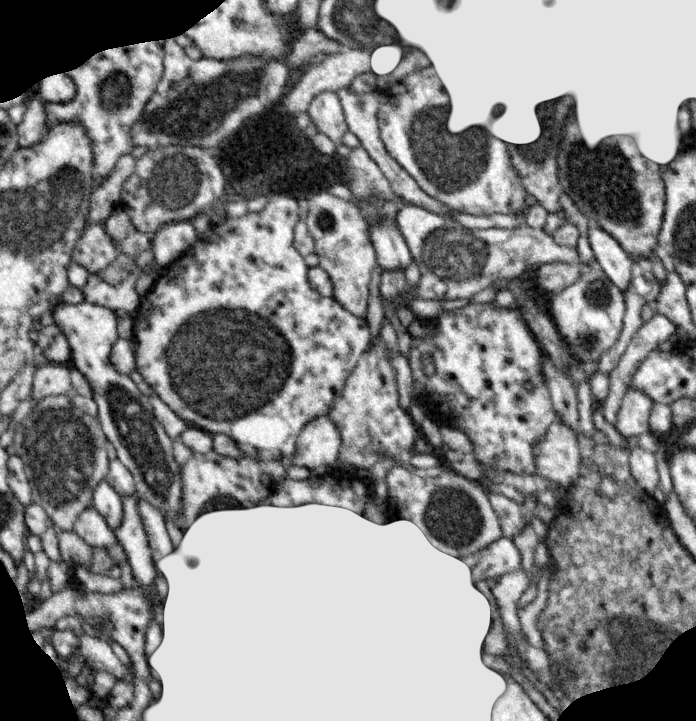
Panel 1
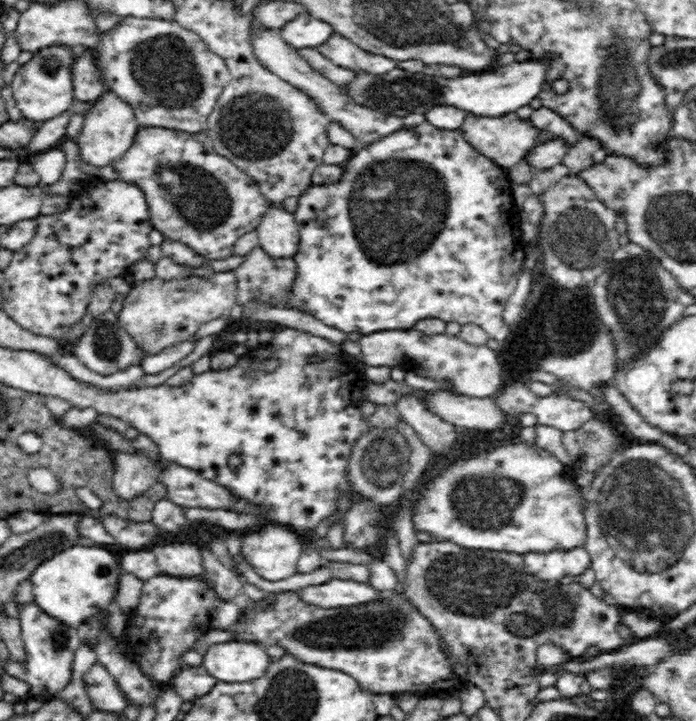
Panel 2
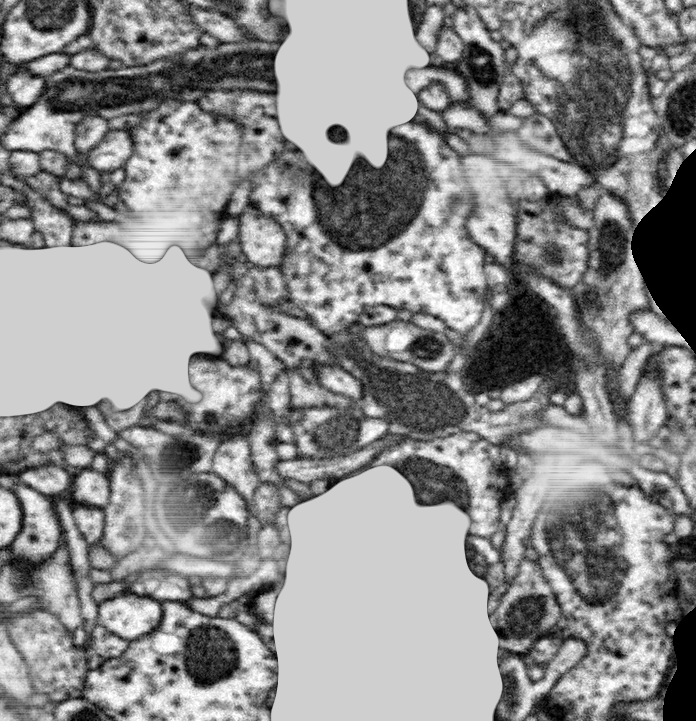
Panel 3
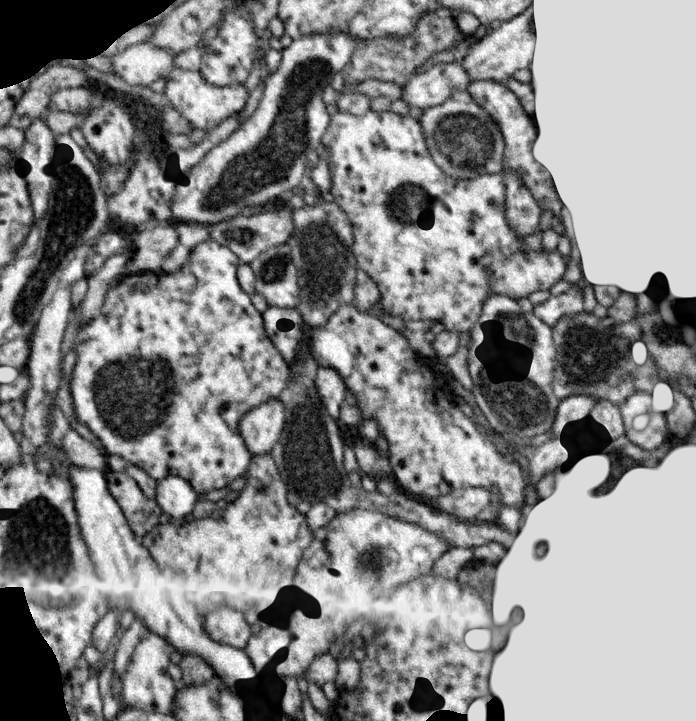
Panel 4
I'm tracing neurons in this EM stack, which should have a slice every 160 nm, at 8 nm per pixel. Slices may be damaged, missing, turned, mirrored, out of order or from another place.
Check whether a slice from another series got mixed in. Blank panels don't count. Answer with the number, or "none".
none

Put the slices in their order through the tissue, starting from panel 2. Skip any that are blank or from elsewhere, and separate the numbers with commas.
2, 1, 3, 4

